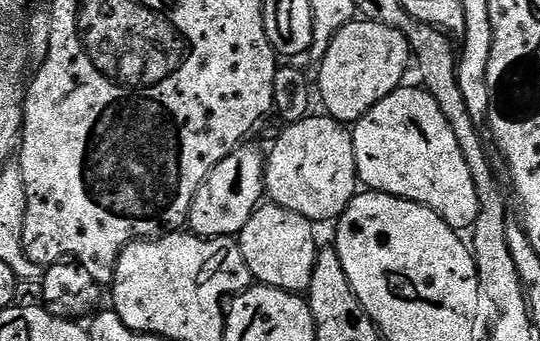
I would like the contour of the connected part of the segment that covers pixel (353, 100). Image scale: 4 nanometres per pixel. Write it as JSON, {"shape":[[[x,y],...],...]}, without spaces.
{"shape":[[[353,19],[348,22],[331,41],[331,46],[317,66],[318,85],[316,81],[316,93],[322,96],[322,105],[327,114],[335,121],[343,123],[353,123],[364,116],[369,109],[380,99],[384,99],[393,89],[399,88],[403,84],[402,76],[406,73],[406,68],[412,65],[412,54],[410,44],[404,34],[399,29],[393,29],[391,25],[384,23],[372,23],[365,19]]]}

